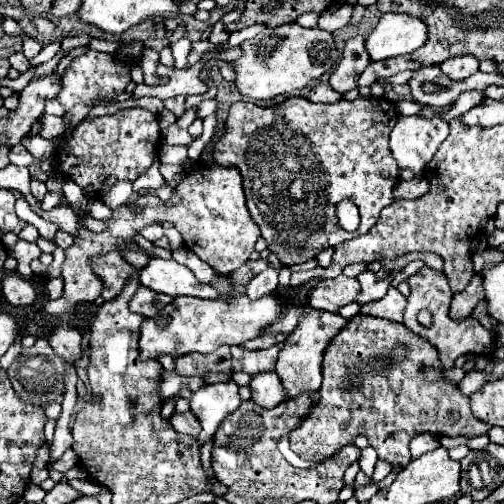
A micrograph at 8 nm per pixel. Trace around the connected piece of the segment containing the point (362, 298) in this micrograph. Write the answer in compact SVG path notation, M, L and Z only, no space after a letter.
M362 272L358 274L358 282L362 286L360 290L360 296L356 296L356 304L366 304L366 302L372 302L372 300L380 300L386 290L390 288L390 278L384 278L384 280L378 280L374 272Z

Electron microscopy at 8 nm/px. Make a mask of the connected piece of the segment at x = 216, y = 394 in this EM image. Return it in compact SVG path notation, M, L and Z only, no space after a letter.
M230 382L210 384L196 390L190 398L190 410L200 420L202 430L198 434L198 446L204 446L220 426L220 422L240 406L238 386Z

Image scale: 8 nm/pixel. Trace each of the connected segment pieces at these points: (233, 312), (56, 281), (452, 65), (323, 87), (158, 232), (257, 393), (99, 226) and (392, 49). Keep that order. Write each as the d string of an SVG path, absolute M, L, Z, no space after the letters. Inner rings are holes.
M236 294L232 296L232 304L228 300L200 300L194 296L178 296L160 310L160 316L152 316L152 320L144 320L140 326L140 358L156 360L160 354L170 354L174 358L184 354L208 354L216 348L228 344L244 344L256 338L264 326L272 324L284 312L284 302L280 302L274 294L268 294L256 302L250 302L248 296Z
M50 278L46 284L48 300L56 300L62 294L62 278Z
M456 56L456 58L450 58L444 64L440 64L440 70L450 80L462 82L468 76L472 76L474 72L478 72L478 60L474 56Z
M320 82L320 84L316 84L316 86L310 90L308 100L330 104L330 102L338 102L338 100L342 100L342 94L340 94L340 92L336 92L328 82L326 82L326 84L324 84L324 82Z
M150 224L150 226L146 226L146 228L140 228L140 234L142 234L146 240L150 240L150 242L154 242L154 240L158 240L158 238L164 236L160 224Z
M262 372L250 380L252 400L262 408L274 408L284 400L284 388L276 372Z
M90 215L78 218L78 226L80 226L80 224L84 224L84 228L88 228L88 230L95 233L100 233L106 229L106 225L103 221L94 219Z
M382 14L380 22L366 40L366 52L372 62L410 54L428 38L428 28L420 18L408 14Z

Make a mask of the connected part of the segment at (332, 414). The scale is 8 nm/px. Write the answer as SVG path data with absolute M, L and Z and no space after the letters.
M352 316L348 324L328 342L322 360L322 388L320 398L314 404L310 416L302 420L298 428L294 428L288 438L292 450L308 460L322 462L334 456L342 446L352 444L356 436L366 436L368 444L378 452L378 460L396 466L408 466L408 444L414 436L422 432L430 432L434 436L482 436L488 434L492 426L476 420L470 410L470 398L460 392L460 388L444 378L444 366L436 356L436 346L428 344L428 340L416 336L404 324L372 318L372 316Z

